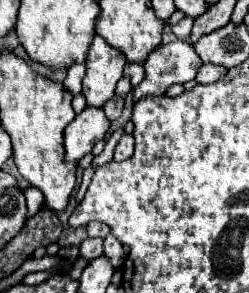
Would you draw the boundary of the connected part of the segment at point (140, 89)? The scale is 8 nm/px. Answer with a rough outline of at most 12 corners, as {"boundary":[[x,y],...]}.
{"boundary":[[189,42],[161,44],[143,64],[135,100],[193,80],[201,58]]}

